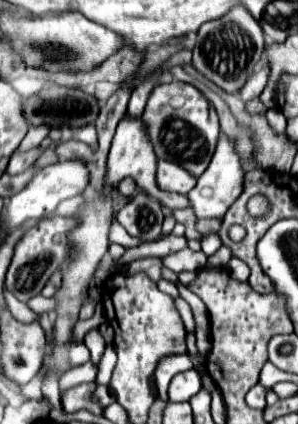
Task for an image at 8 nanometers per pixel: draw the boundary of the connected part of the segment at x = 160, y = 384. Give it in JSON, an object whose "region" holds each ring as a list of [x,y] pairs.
{"region":[[[170,355],[170,357],[164,357],[158,361],[156,365],[156,371],[154,371],[154,385],[156,385],[156,393],[158,393],[158,399],[162,401],[168,401],[168,385],[172,381],[172,377],[176,373],[182,373],[186,369],[192,369],[192,361],[190,361],[190,355]]]}

